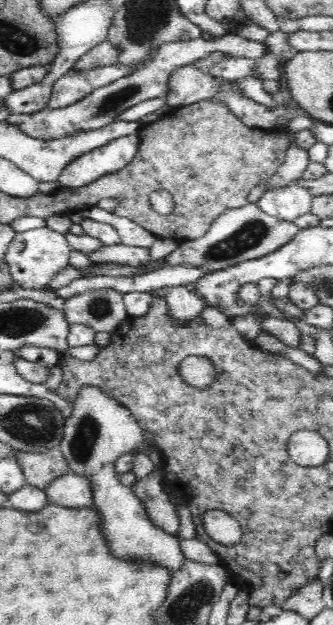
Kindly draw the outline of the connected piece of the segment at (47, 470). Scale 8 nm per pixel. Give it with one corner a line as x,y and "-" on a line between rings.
60,448
48,449
43,453
27,453
17,450
16,460
22,467
26,483
41,490
50,482
70,471

